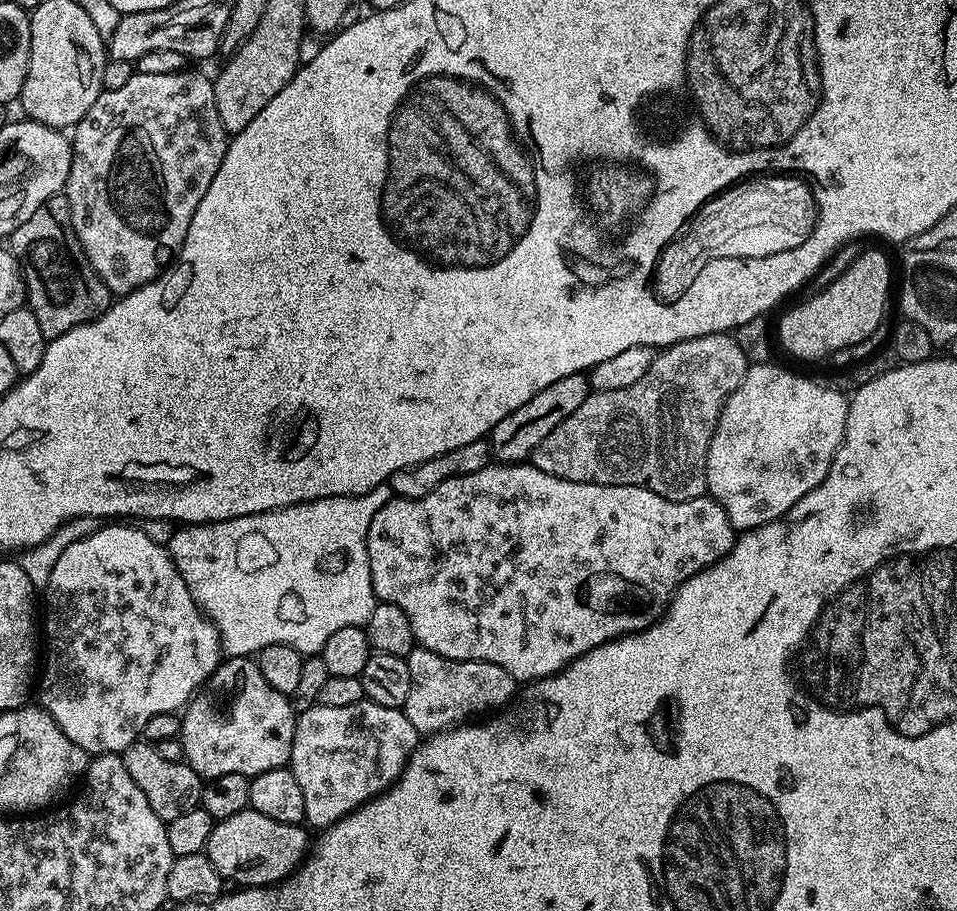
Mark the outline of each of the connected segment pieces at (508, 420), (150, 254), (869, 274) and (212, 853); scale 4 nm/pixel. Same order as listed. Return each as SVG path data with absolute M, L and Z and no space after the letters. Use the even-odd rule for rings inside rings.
M584 374L558 378L558 382L546 386L546 390L538 390L538 394L530 398L530 402L518 406L514 414L506 414L506 418L502 418L502 422L498 422L498 426L492 428L490 433L491 459L497 464L525 463L538 446L538 442L542 442L542 438L546 438L546 434L550 434L554 426L570 418L570 414L574 414L574 410L582 406L582 402L589 394L590 385L587 375Z
M185 70L174 74L142 74L136 72L122 86L122 90L110 90L101 92L99 98L86 110L86 114L76 123L71 133L72 161L70 162L70 174L64 183L62 195L68 199L74 234L98 278L108 291L113 294L127 294L135 288L141 288L155 280L161 272L165 271L173 263L174 257L184 244L186 234L190 230L190 222L194 218L194 210L198 210L198 202L202 202L206 190L210 190L210 182L214 182L214 174L218 174L218 166L222 166L222 158L228 149L230 134L222 126L222 118L218 118L218 106L214 103L214 86L209 77L204 77L200 72Z
M864 252L841 276L836 276L817 296L796 304L780 320L778 344L800 360L831 358L838 350L854 346L881 327L888 291L894 288L892 268L884 252Z
M247 808L238 810L230 818L222 818L213 823L210 830L210 838L206 854L218 870L221 881L232 883L232 886L243 886L245 888L266 888L275 886L282 880L287 880L297 868L303 864L310 851L309 829L304 824L291 824L290 822L274 822L274 818L266 818L266 814L258 814L258 810Z

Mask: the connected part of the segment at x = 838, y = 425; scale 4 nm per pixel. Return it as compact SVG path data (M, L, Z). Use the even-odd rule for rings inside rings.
M776 362L749 367L738 390L726 398L708 451L707 495L726 510L726 518L730 518L733 528L749 532L751 528L782 518L824 481L844 437L848 402L849 397L838 389L815 384L788 368L779 368Z

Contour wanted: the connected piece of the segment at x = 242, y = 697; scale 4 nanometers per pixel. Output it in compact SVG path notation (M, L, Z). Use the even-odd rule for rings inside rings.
M233 656L221 659L220 664L214 670L214 674L210 674L210 678L204 681L204 685L200 687L200 691L188 701L186 707L183 709L179 737L184 747L184 759L201 778L211 778L218 774L242 774L251 778L262 774L266 770L283 768L292 758L292 743L294 742L294 734L296 733L297 719L298 716L293 709L291 699L282 695L278 690L274 690L274 686L270 686L270 682L266 682L266 678L262 678L262 670L255 659L246 656Z

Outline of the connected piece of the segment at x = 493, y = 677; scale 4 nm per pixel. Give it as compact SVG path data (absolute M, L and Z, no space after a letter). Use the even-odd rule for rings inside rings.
M419 646L413 648L406 659L410 672L410 690L402 711L406 718L410 718L410 726L414 726L421 734L443 732L473 718L499 713L513 703L518 692L516 679L506 674L502 666L494 666L494 662L442 658L442 654L434 654L434 650Z

